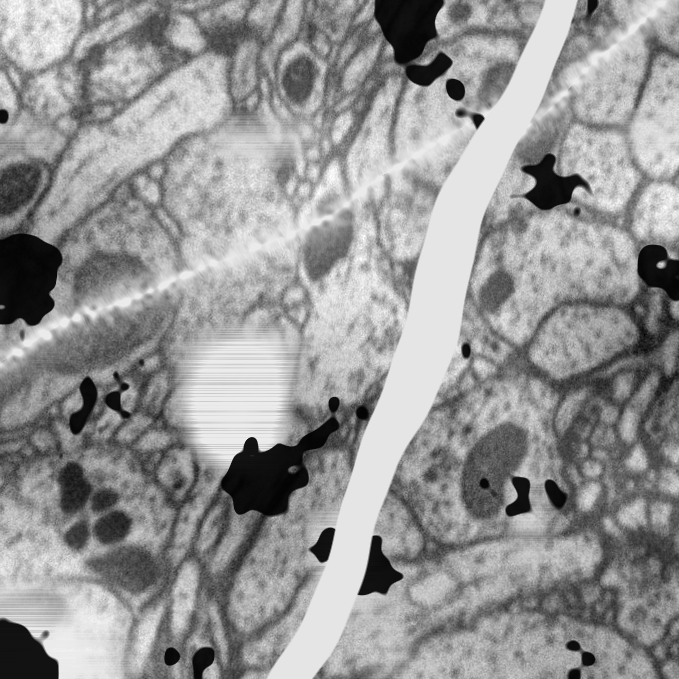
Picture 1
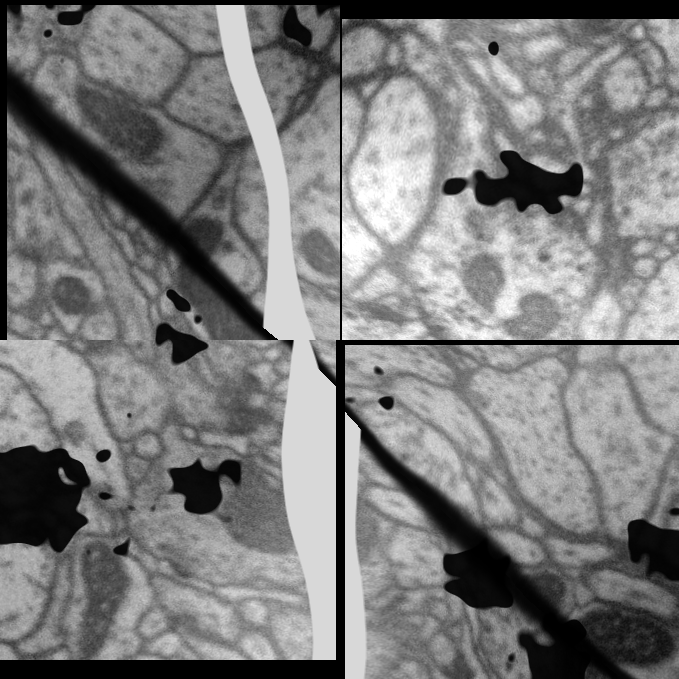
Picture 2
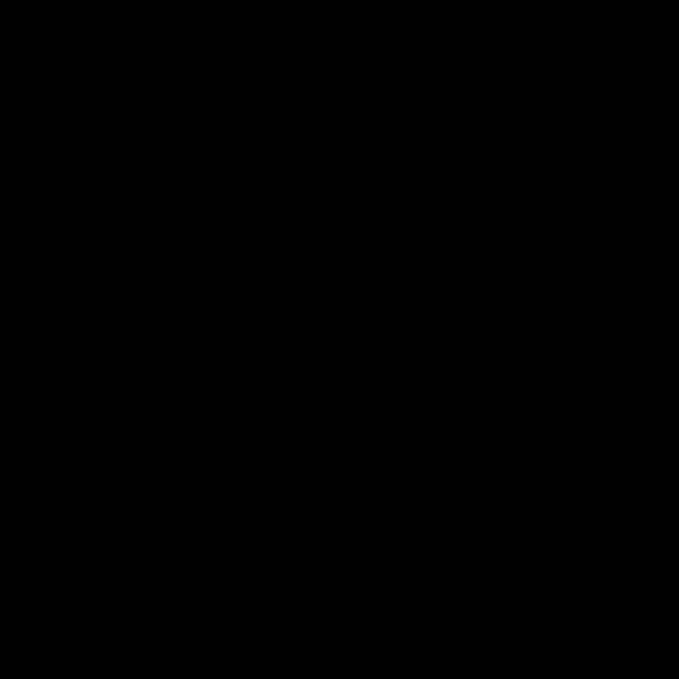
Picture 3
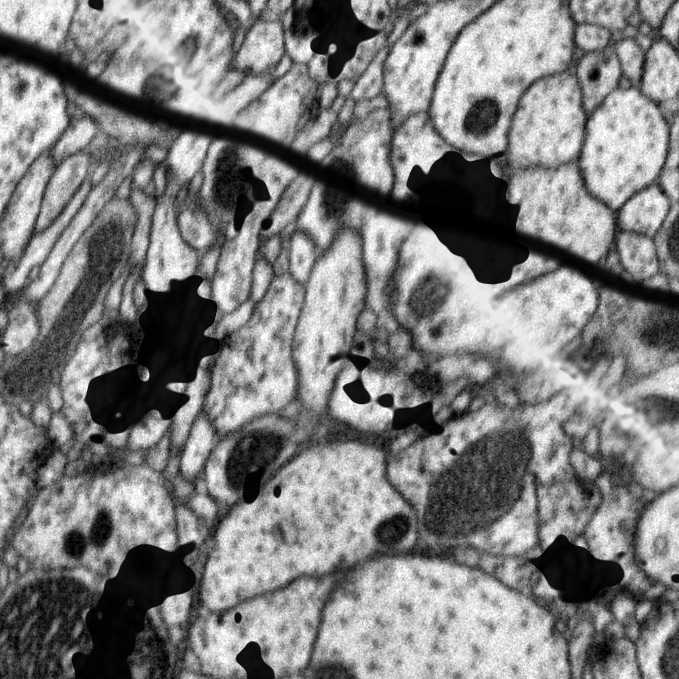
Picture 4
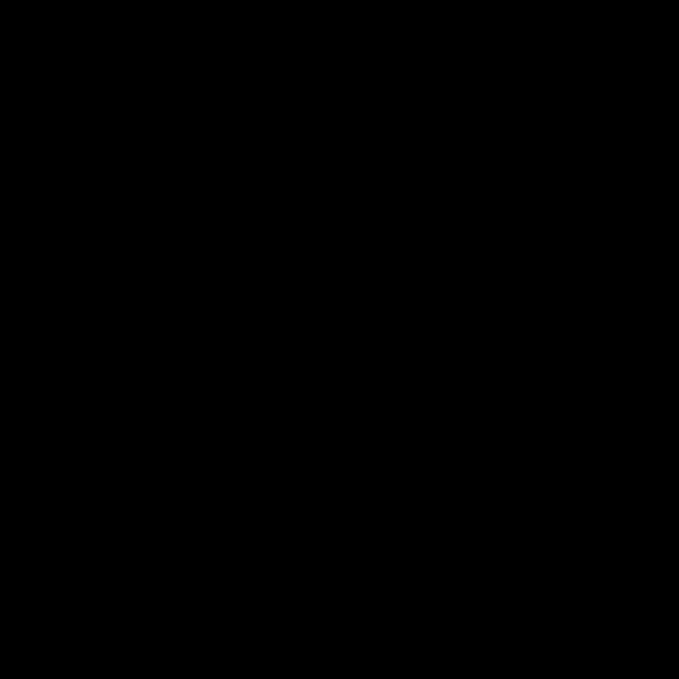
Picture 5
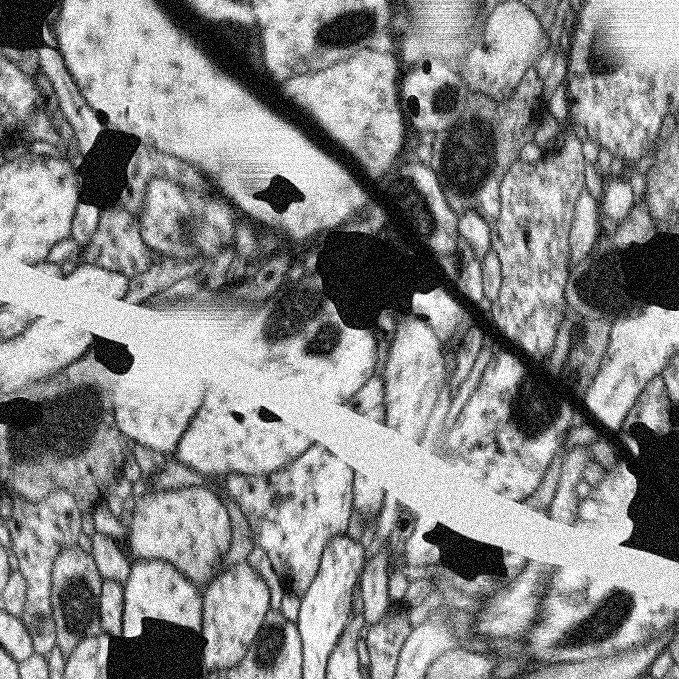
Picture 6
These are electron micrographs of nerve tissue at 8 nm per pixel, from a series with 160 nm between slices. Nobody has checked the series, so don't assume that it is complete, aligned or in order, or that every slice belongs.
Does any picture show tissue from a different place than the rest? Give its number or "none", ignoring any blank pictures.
none

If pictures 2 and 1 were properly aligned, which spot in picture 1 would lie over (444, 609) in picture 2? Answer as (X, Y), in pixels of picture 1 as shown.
(33, 424)

